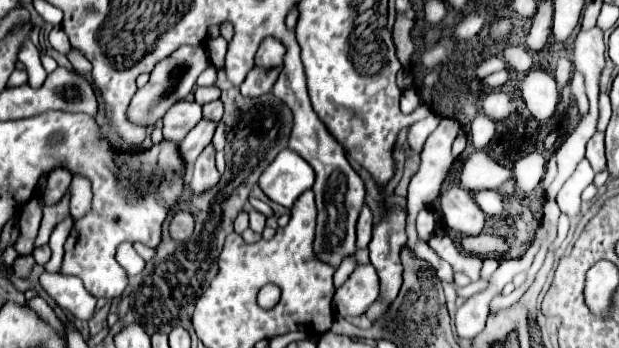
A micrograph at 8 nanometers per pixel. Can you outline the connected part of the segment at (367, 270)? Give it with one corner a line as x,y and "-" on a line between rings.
358,265
348,281
336,289
334,307
340,317
360,317
378,301
378,275
372,265

